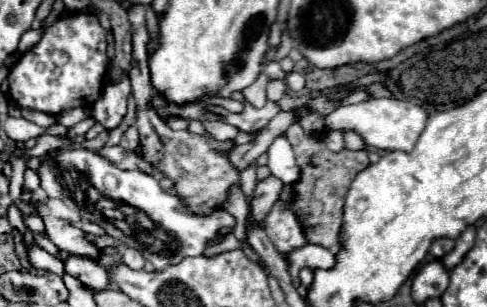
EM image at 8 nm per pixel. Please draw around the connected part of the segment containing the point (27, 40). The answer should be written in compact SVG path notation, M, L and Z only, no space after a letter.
M29 29L27 33L23 33L21 41L19 41L19 53L25 53L27 49L31 49L43 35L43 29Z

